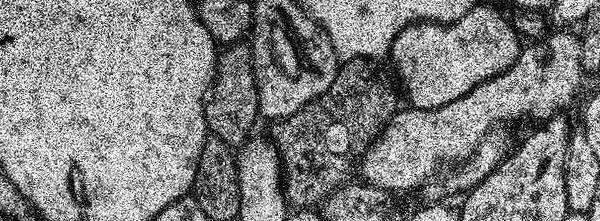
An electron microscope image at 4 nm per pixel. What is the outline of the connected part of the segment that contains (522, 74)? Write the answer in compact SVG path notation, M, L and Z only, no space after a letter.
M570 30L551 31L537 42L523 47L508 70L496 78L488 78L488 82L480 82L480 86L468 90L468 94L456 98L456 102L448 102L448 106L436 106L432 110L406 106L395 112L363 153L360 159L361 179L391 194L421 189L447 166L465 162L478 149L480 142L497 129L494 128L497 124L510 124L513 120L526 120L529 116L534 122L545 122L559 115L566 110L562 108L568 107L577 98L582 79L584 73L577 35Z

